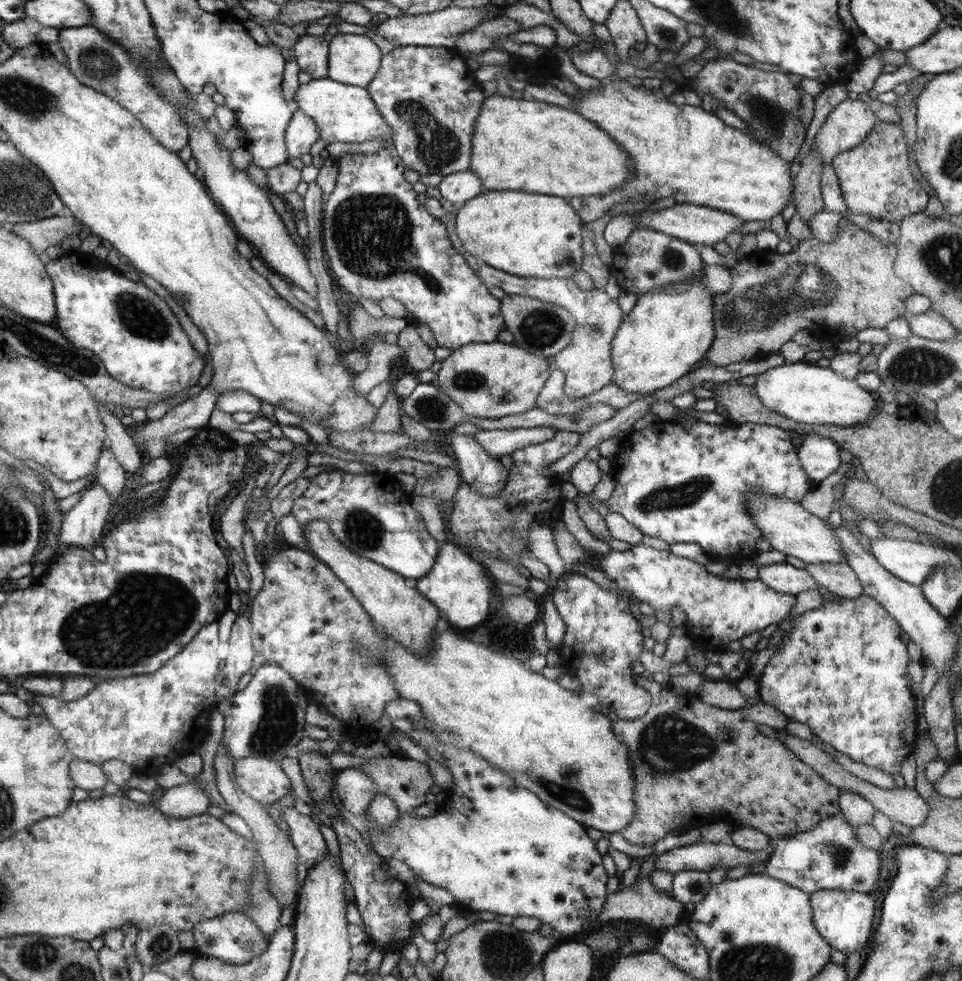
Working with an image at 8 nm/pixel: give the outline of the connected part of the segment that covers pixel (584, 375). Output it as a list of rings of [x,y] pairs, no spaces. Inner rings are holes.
[[[476,262],[476,272],[487,286],[498,286],[505,294],[529,296],[561,306],[575,318],[571,343],[555,354],[553,363],[564,373],[564,394],[570,398],[586,398],[608,386],[615,380],[615,370],[611,359],[612,340],[616,336],[624,318],[618,301],[611,298],[604,289],[584,290],[579,287],[573,277],[558,278],[526,278],[492,268],[486,263]]]

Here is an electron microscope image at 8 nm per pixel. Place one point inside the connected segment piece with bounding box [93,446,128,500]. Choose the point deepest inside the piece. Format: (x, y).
(111, 475)

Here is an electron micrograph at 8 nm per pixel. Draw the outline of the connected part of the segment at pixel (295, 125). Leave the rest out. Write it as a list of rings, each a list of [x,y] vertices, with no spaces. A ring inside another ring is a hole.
[[[297,109],[286,132],[287,151],[291,158],[300,158],[308,154],[310,147],[320,138],[317,124]]]

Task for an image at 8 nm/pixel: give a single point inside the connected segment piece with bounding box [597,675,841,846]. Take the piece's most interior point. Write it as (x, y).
(688, 758)

